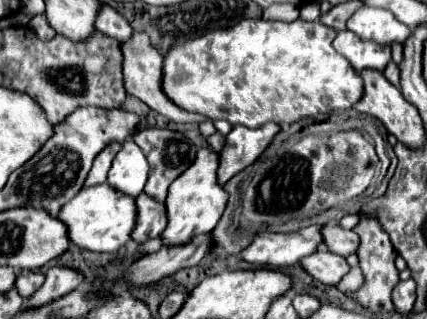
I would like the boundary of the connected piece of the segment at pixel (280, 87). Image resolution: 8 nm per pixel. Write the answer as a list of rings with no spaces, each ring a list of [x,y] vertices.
[[[244,19],[234,27],[210,31],[198,39],[174,45],[164,57],[164,93],[182,109],[200,113],[212,121],[226,119],[230,125],[260,127],[264,123],[276,123],[280,127],[290,125],[302,117],[318,113],[330,113],[336,109],[352,109],[364,95],[362,77],[346,57],[336,53],[332,41],[334,29],[328,29],[320,21],[296,19],[292,23]]]

